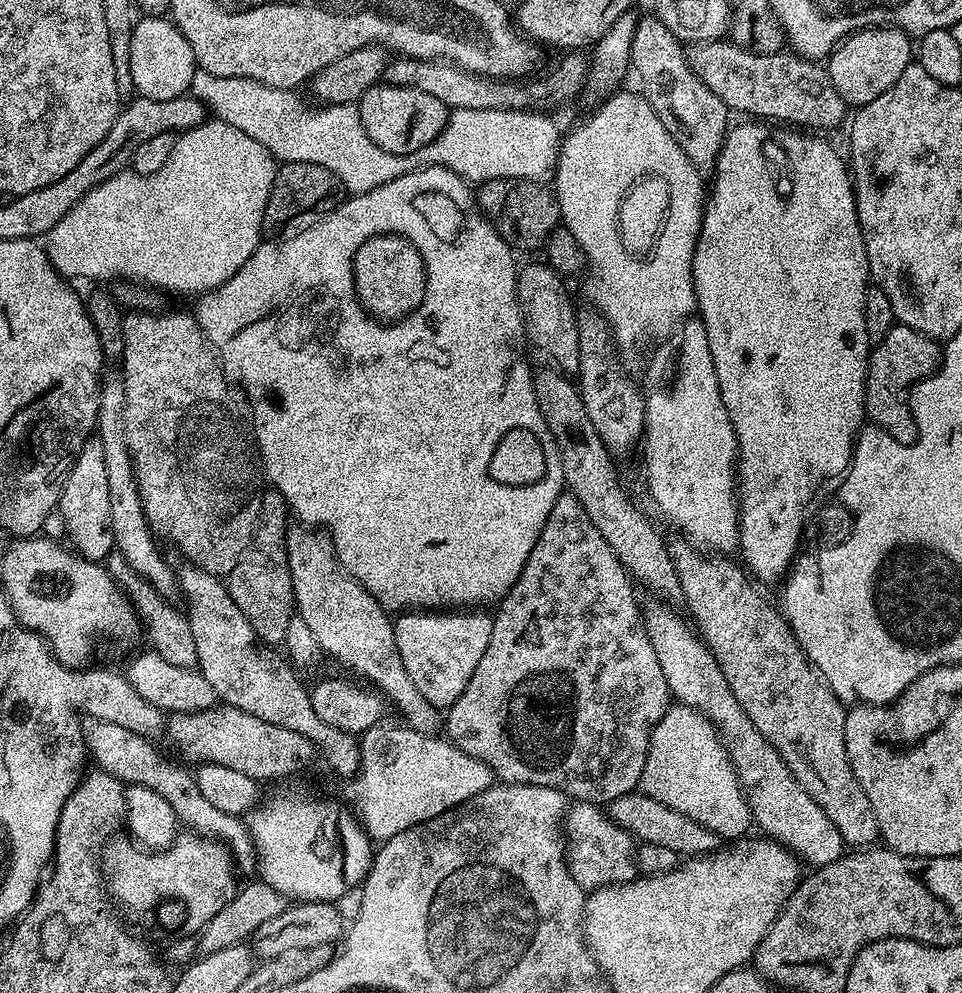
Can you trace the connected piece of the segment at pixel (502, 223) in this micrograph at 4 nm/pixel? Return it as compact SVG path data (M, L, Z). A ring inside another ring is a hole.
M498 178L487 181L479 185L478 203L480 211L513 250L520 251L521 248L524 252L532 252L535 248L543 249L550 233L562 224L553 189L532 180Z

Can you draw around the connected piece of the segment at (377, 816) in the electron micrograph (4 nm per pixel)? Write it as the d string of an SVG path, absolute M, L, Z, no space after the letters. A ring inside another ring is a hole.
M388 723L376 724L359 737L360 770L345 783L348 785L344 788L343 799L350 805L361 828L367 832L369 840L383 842L394 838L394 834L402 834L402 830L410 830L430 818L438 818L438 814L457 808L462 802L492 787L494 777L491 770L478 758L466 754L451 740L436 734L419 732L407 726L395 728Z

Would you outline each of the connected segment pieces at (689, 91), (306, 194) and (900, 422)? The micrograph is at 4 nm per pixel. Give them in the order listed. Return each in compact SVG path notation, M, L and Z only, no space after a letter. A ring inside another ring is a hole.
M655 14L639 17L630 54L631 71L634 76L636 72L642 94L658 118L662 118L662 126L666 126L670 138L682 146L682 154L690 158L699 172L711 173L720 156L724 138L728 135L729 108L724 105L722 98L718 98L718 94L714 94L714 90L710 90L710 86L706 86L706 82L698 78L698 74L694 74L694 70L690 70L685 45Z
M284 162L277 167L274 186L266 202L262 218L261 233L277 240L289 240L302 230L314 226L327 212L332 212L342 202L345 195L340 180L326 166L314 162Z
M899 322L869 351L868 373L864 383L864 415L875 427L881 428L890 438L903 444L916 443L916 420L902 395L913 384L925 380L940 367L942 348L926 334Z

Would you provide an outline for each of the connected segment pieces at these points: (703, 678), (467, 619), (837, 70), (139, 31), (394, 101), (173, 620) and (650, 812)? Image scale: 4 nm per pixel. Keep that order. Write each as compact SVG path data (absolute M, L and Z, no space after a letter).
M656 598L649 601L642 608L644 629L650 638L650 646L654 646L658 666L662 666L671 699L701 712L716 728L740 779L755 827L760 827L765 837L789 848L805 865L812 864L808 866L829 864L845 855L846 845L842 834L838 834L838 826L834 826L826 816L826 810L822 810L822 806L802 790L798 778L790 774L790 766L782 762L778 750L774 750L774 746L762 738L758 726L746 718L746 710L738 706L738 698L734 698L726 674L722 674L714 654L693 631L689 621L683 615L680 617L671 612L664 605L667 603Z
M408 610L395 617L392 629L394 642L398 642L398 654L402 654L402 666L410 674L410 682L418 686L422 698L426 698L438 710L447 710L466 690L466 682L474 674L486 646L490 646L492 616L484 610L452 610L447 614L437 614L432 610Z
M862 28L853 32L837 44L831 56L827 57L826 67L834 90L842 94L845 105L859 106L874 102L878 94L886 94L902 70L914 60L914 44L907 32L900 28Z
M144 16L134 26L134 34L130 34L130 78L134 78L134 86L139 95L155 100L178 98L191 89L192 79L198 70L194 50L190 50L190 42L177 30L171 19L164 16Z
M378 83L358 101L362 126L370 138L382 150L390 154L414 154L414 150L422 150L422 146L430 146L448 121L449 109L438 98L430 94L422 94L422 90L410 90L406 86Z
M113 554L108 557L106 567L120 585L125 596L128 597L132 607L136 610L136 617L140 619L143 635L148 635L151 651L162 654L166 662L171 662L174 666L183 668L196 668L198 662L198 650L194 647L194 634L190 631L190 622L183 611L180 612L172 605L173 601L169 597L158 594L146 578L139 576L126 562L126 558L119 554Z
M642 790L627 792L608 801L606 811L615 824L622 826L622 830L626 830L640 844L666 846L680 858L704 856L707 852L715 852L722 844L721 837L716 836L714 830L694 822L694 818L686 818L686 814L678 814L678 810L670 810L670 806L650 798Z

